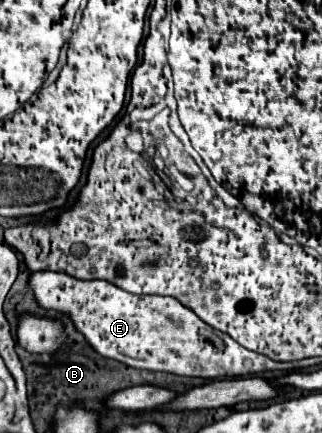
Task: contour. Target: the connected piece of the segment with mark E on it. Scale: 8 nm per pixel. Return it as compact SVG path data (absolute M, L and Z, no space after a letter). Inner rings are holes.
M39 270L31 272L27 280L29 290L33 292L33 298L39 308L43 310L55 310L59 314L69 316L75 330L85 336L85 340L93 346L95 352L99 352L105 358L113 358L117 362L123 362L131 368L139 370L159 370L169 372L177 376L193 376L193 378L241 378L251 376L259 372L277 372L277 370L295 370L295 362L275 362L263 354L257 354L253 350L247 350L239 346L233 338L227 334L209 328L193 310L187 310L177 298L167 296L149 296L149 294L131 294L121 290L115 284L103 282L103 280L77 280L63 272L51 272L51 270ZM181 318L181 328L173 328L171 320Z

